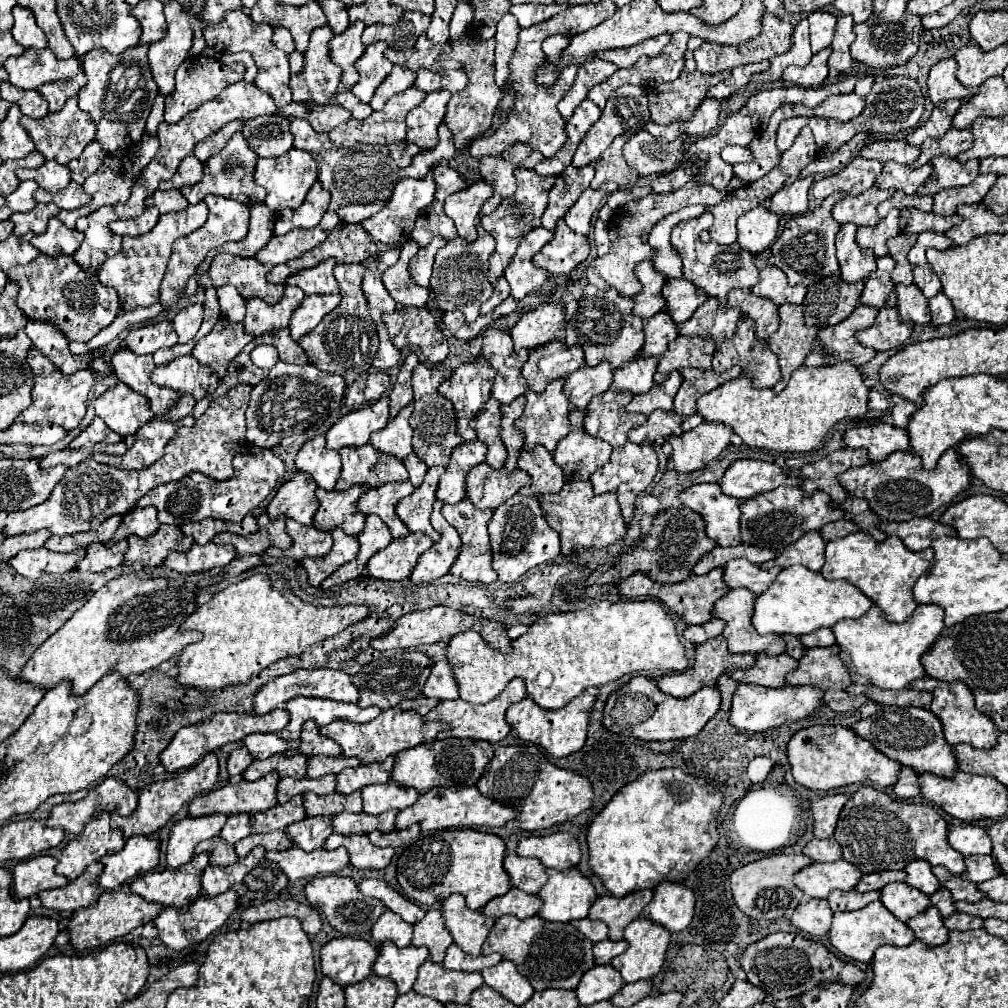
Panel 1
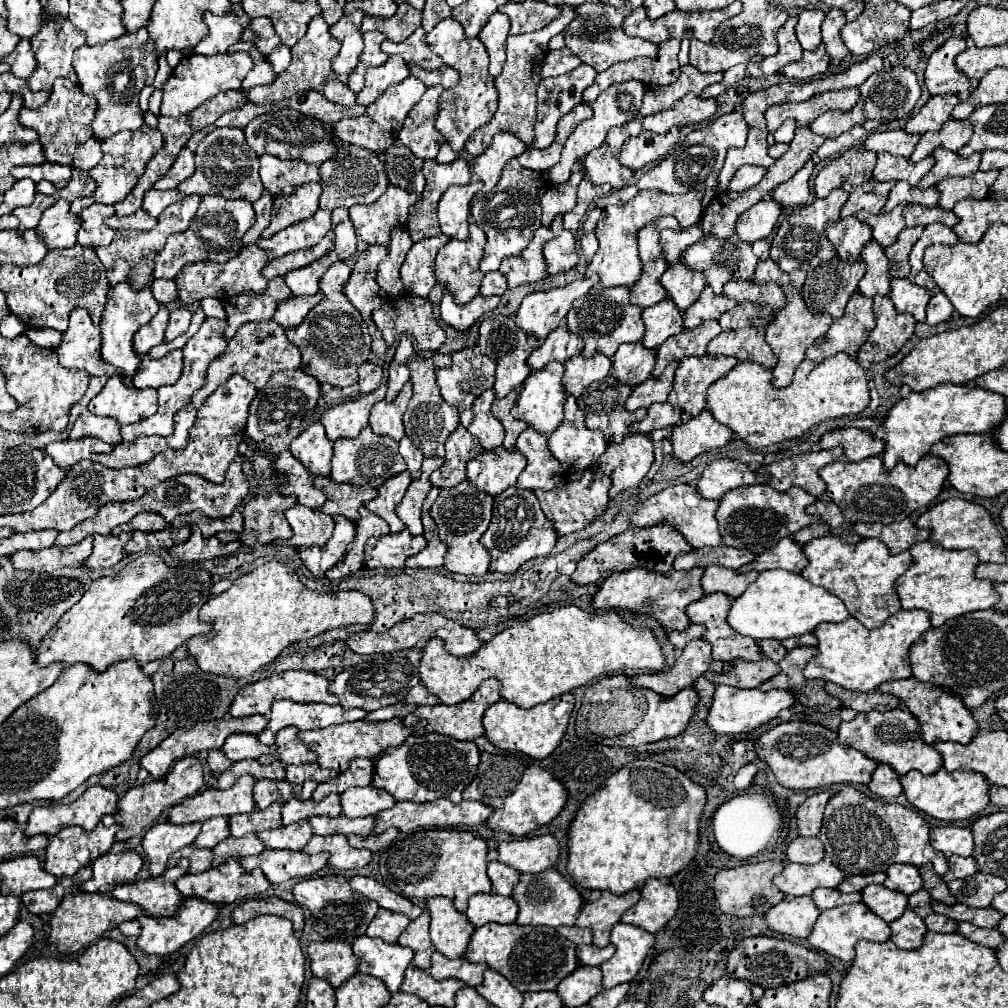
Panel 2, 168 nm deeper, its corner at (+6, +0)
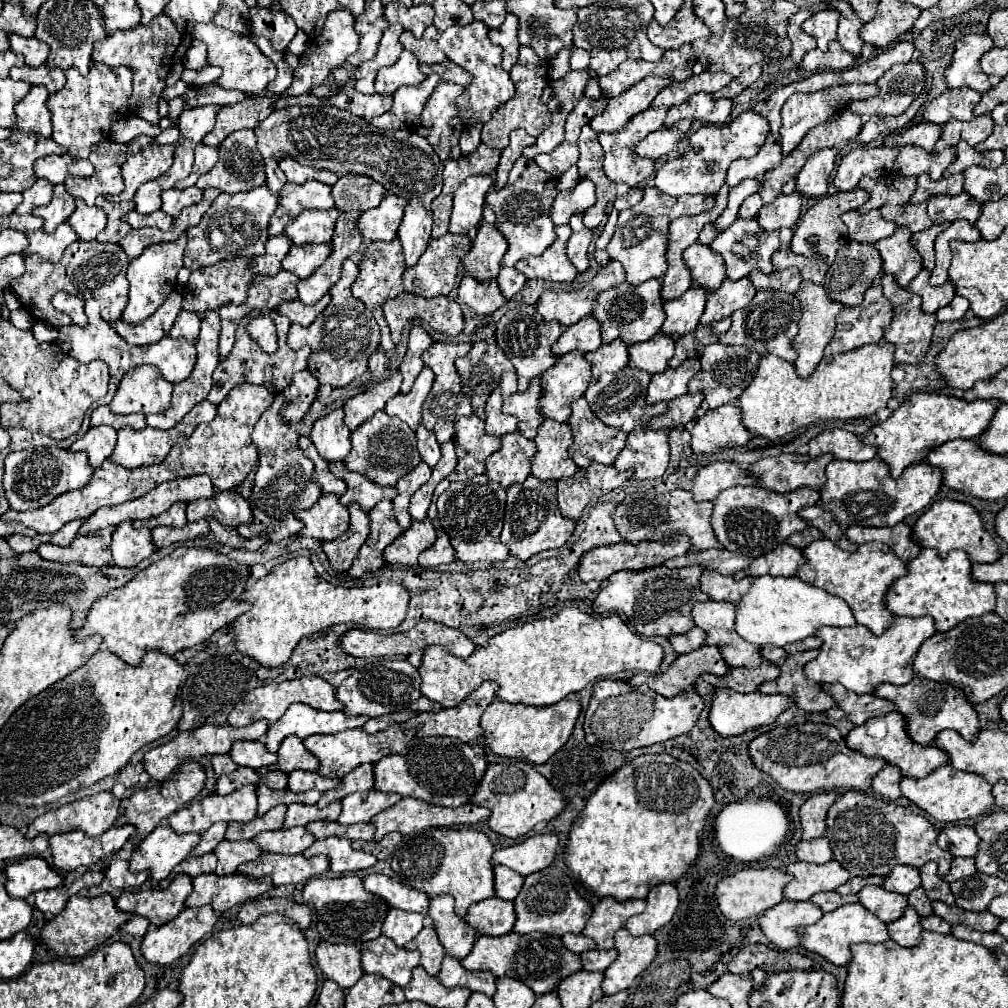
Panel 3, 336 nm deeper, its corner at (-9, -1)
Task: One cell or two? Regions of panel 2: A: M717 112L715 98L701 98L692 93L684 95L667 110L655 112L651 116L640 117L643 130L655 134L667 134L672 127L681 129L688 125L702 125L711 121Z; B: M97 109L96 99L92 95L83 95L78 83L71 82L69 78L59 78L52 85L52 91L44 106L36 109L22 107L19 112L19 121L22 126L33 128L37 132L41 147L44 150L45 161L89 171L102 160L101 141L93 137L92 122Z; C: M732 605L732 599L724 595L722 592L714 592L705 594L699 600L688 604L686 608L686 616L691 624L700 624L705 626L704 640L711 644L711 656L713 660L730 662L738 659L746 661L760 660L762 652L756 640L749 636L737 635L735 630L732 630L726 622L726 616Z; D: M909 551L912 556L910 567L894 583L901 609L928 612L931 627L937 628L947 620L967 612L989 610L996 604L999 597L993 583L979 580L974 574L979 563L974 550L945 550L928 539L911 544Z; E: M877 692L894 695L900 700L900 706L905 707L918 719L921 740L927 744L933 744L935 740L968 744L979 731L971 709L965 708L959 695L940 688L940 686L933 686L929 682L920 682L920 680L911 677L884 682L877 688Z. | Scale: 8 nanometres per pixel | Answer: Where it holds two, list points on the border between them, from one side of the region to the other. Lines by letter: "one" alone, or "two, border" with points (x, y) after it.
A: one
B: two, border (92, 137), (86, 139), (74, 150), (71, 165)
C: one
D: one
E: one

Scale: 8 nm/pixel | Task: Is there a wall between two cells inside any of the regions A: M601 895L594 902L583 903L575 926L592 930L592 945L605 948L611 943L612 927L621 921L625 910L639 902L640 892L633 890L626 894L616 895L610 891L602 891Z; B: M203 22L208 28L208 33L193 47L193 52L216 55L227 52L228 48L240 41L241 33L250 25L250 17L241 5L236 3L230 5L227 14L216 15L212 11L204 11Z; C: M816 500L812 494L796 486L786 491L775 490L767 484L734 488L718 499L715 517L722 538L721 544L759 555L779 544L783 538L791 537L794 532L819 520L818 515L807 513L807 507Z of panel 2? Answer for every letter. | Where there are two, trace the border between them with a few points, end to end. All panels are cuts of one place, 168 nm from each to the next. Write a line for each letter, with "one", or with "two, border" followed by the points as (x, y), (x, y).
A: one
B: one
C: one

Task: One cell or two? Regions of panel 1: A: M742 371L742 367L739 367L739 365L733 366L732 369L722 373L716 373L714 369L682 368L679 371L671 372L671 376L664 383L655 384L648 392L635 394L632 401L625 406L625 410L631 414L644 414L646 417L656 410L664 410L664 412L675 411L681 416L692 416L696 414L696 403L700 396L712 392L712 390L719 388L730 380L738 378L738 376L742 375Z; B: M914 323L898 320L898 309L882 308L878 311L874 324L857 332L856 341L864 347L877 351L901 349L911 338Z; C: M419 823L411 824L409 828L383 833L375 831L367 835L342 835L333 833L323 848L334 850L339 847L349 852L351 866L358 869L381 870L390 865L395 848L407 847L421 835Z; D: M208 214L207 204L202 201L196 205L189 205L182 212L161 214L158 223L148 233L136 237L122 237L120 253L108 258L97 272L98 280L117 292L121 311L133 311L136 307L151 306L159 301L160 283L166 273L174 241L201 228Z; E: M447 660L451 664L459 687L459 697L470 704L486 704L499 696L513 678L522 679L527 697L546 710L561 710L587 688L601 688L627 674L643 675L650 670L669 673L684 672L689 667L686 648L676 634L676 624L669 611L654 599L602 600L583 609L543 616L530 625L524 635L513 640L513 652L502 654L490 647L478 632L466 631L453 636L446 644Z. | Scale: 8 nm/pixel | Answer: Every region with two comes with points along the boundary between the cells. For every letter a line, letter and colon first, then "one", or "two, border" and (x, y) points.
A: two, border (679, 370), (682, 380), (672, 398), (674, 410)
B: one
C: two, border (367, 835), (369, 840), (376, 845), (390, 845), (394, 848)
D: one
E: one

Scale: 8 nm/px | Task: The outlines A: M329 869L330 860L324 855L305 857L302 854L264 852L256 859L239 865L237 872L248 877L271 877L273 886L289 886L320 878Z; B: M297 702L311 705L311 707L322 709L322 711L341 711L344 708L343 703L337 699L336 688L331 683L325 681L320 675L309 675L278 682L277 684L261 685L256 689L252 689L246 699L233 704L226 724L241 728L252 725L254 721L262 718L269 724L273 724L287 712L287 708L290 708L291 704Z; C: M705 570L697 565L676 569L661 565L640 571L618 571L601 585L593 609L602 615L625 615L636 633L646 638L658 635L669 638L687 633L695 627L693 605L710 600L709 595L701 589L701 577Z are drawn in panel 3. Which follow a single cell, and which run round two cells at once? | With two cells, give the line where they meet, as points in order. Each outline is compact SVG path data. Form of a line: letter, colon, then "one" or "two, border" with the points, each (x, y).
A: one
B: one
C: one

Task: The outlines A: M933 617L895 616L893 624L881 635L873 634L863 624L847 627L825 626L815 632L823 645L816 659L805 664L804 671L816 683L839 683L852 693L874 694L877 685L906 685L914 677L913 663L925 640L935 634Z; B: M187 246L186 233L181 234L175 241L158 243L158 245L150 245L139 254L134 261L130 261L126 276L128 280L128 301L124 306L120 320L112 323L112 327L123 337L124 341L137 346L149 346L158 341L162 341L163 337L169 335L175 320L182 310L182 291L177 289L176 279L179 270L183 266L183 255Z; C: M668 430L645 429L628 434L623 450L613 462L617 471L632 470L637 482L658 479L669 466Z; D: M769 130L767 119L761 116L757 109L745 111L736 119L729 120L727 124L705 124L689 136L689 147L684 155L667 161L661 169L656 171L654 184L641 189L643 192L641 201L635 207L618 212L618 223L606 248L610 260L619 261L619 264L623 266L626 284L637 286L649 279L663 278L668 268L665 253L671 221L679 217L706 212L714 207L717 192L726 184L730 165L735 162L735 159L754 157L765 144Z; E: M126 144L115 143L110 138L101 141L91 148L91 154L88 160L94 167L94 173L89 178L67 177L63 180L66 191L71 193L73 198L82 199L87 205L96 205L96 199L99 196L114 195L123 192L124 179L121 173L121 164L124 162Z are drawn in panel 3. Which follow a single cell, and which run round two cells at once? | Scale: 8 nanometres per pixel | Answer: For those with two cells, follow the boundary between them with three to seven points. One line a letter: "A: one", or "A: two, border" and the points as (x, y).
A: one
B: two, border (176, 289), (141, 323), (132, 325), (119, 320)
C: one
D: two, border (652, 185), (672, 196), (687, 193), (709, 193), (714, 196)
E: one

